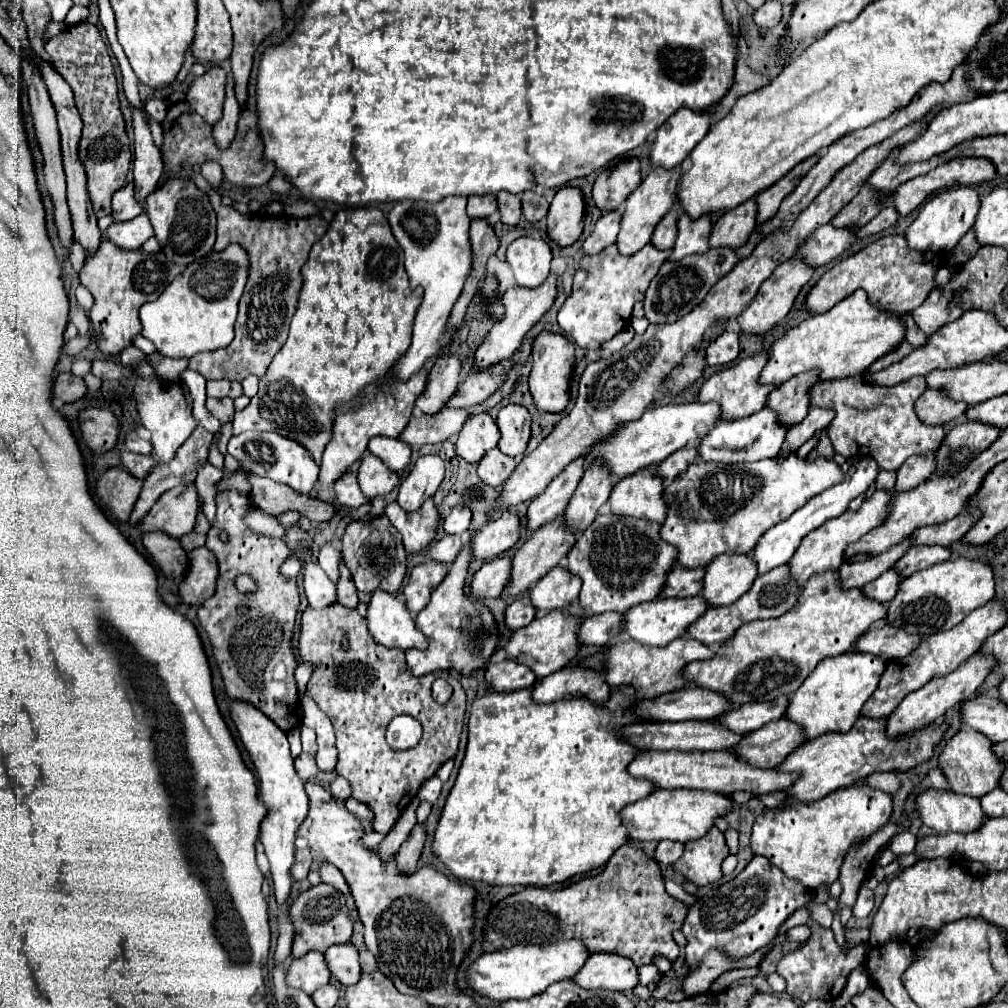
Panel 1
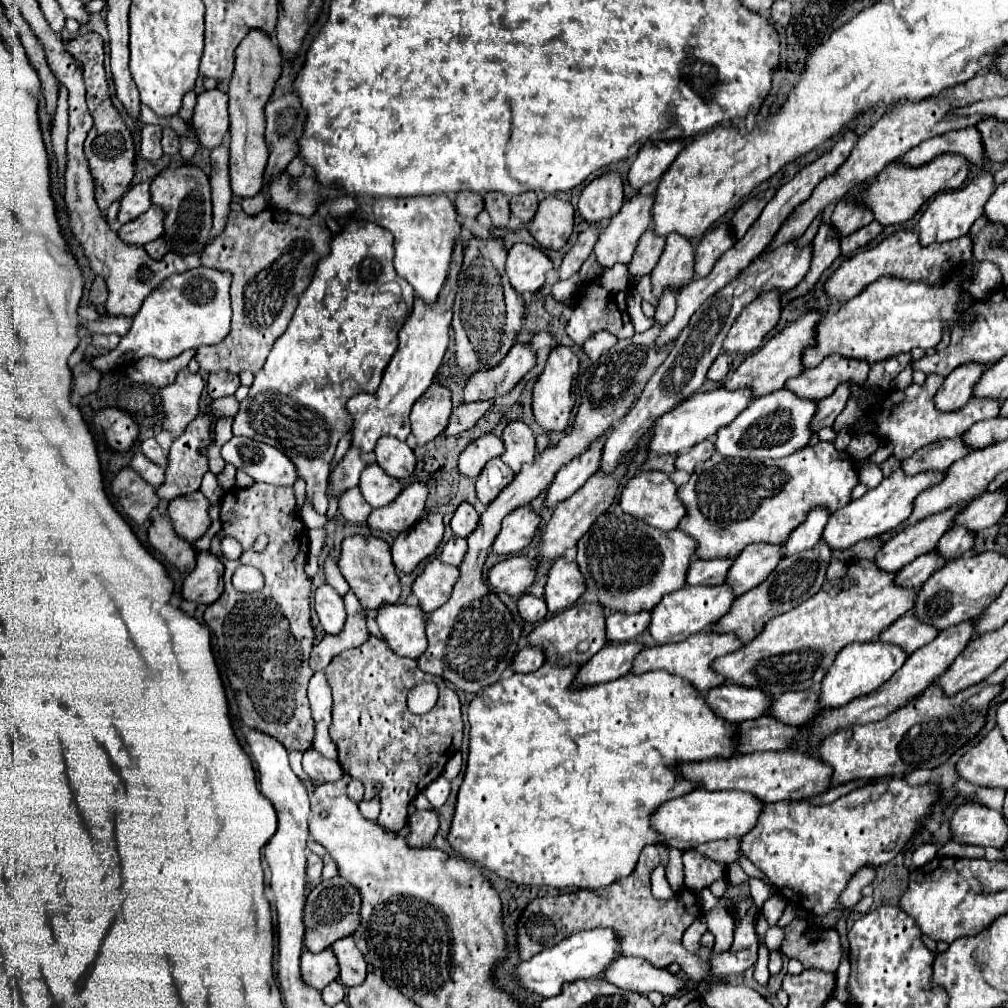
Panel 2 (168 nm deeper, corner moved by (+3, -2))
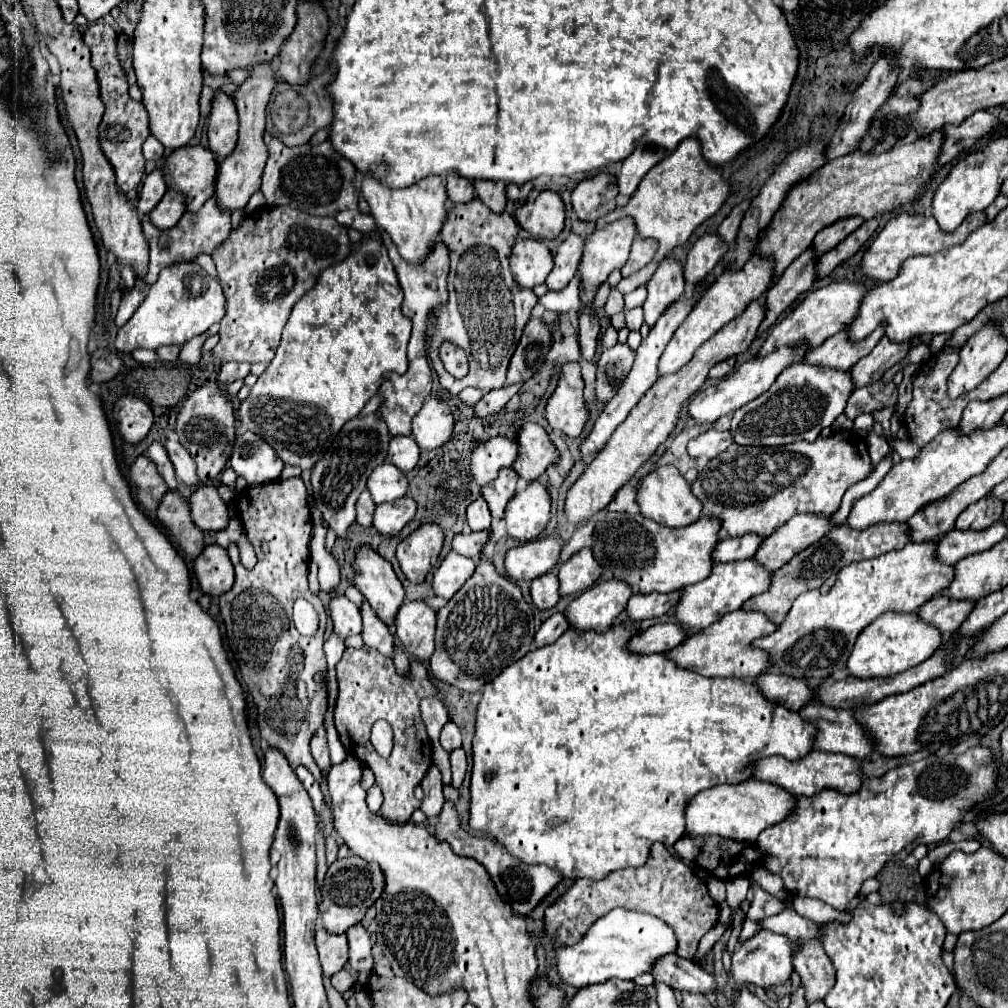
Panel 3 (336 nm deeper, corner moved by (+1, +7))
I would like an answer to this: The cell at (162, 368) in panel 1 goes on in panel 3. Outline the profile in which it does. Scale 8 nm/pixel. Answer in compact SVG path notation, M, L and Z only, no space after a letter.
M168 345L168 347L160 347L156 349L158 353L158 359L164 361L164 363L172 363L178 359L178 353L180 353L180 345Z

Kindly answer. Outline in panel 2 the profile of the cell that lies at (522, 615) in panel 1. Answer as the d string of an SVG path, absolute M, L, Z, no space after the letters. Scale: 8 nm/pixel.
M524 594L520 600L518 600L518 614L524 622L540 622L546 618L548 610L546 610L546 604L544 604L544 598L536 598L532 594Z

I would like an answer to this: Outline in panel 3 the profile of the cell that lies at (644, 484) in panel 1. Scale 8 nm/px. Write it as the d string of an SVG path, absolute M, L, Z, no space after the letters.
M672 465L658 467L652 473L648 473L646 477L642 477L636 501L638 501L640 513L644 517L648 517L660 525L666 525L666 527L688 527L690 523L698 521L698 517L702 515L702 503L692 495L690 483Z

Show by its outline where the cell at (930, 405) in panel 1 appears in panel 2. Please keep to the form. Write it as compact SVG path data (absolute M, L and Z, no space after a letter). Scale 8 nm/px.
M962 364L956 372L948 374L942 386L934 396L936 410L940 412L956 412L972 398L972 384L980 378L984 366L980 364Z

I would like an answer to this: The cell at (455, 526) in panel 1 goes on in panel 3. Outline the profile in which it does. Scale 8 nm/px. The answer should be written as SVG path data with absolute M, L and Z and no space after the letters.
M478 497L474 503L470 503L466 515L468 515L468 525L472 531L486 531L490 527L492 517L490 517L490 509L484 497Z

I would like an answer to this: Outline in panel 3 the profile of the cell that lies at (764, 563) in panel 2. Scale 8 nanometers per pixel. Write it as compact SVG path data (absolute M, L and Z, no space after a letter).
M812 513L794 515L794 519L790 519L778 531L774 531L774 535L764 539L762 547L758 549L758 555L754 555L754 557L760 559L760 563L764 567L778 571L798 551L804 551L812 543L820 541L834 527L836 527L836 523L824 515L812 515Z

